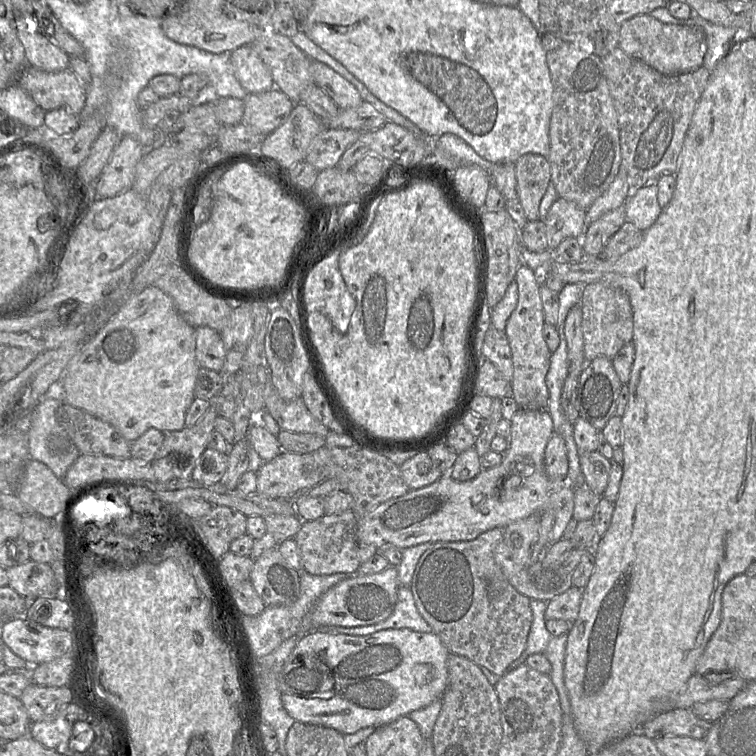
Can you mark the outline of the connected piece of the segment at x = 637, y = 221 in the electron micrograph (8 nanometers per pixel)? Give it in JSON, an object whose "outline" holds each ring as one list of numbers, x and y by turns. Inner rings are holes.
{"outline":[[656,182,632,190,624,203,626,221,633,223,641,231,649,229,662,211,657,195]]}

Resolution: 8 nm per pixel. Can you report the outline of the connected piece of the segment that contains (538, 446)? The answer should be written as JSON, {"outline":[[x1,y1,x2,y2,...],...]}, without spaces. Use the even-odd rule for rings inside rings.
{"outline":[[519,408,510,420,510,424,509,446,505,452,499,452,504,453,499,465,486,470,482,469,476,477,463,482,455,481,449,474,446,474,426,487,410,490,401,497,381,503,370,512,358,517,356,527,358,546,372,545,378,551,388,547,403,550,426,542,470,541,485,531,495,527,506,527,511,522,532,514,541,514,545,510,557,512,549,534,550,543,556,543,562,539,564,529,573,517,574,487,567,479,551,480,545,472,544,452,549,438,554,433,553,420,547,409],[511,476,521,477,522,483,512,491,508,491,504,482]]}

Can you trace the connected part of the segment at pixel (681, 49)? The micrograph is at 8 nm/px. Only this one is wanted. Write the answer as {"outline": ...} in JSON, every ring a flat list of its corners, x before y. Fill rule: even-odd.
{"outline":[[650,14,634,16,620,25,618,47,667,76,689,73,703,66,707,41,702,29,692,24,666,24]]}

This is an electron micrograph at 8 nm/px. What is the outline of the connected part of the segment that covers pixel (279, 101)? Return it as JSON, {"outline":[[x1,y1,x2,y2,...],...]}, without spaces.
{"outline":[[276,87,267,92,248,94,243,101,242,123,262,137,278,128,288,118,295,104]]}

